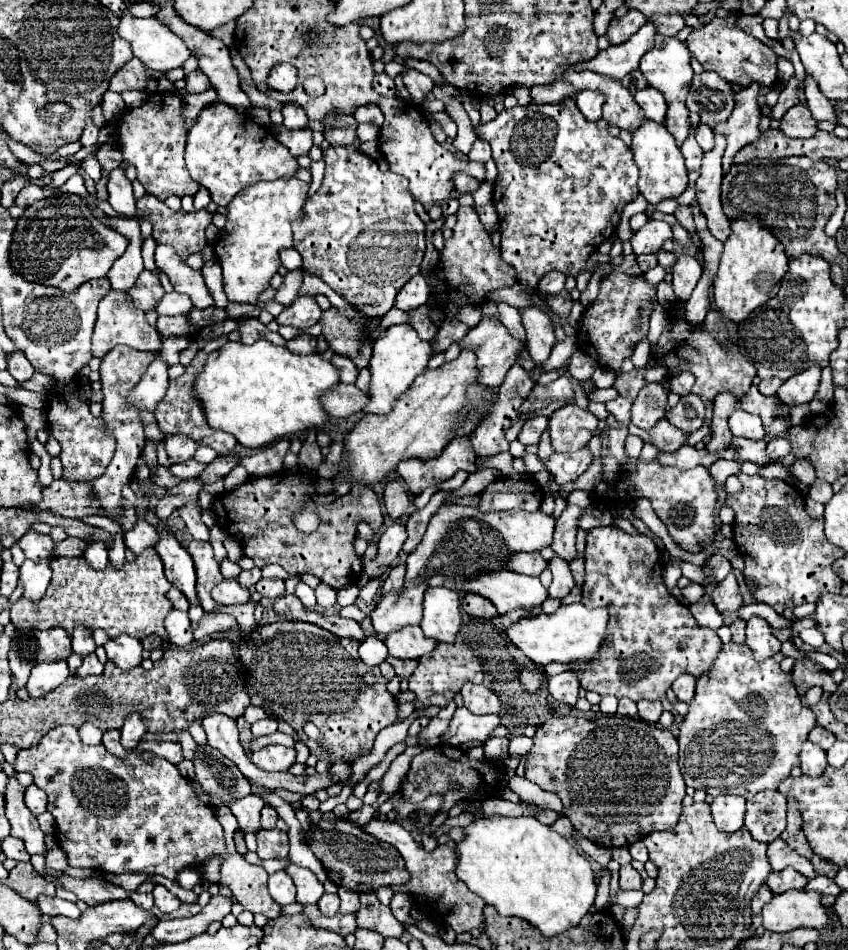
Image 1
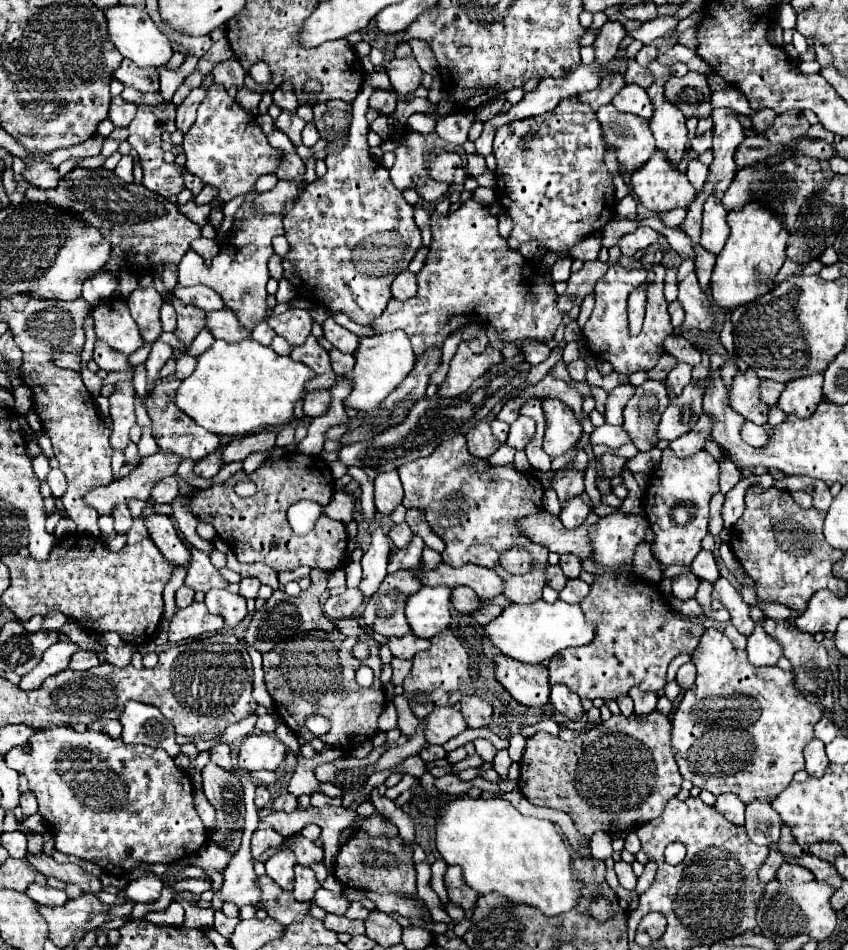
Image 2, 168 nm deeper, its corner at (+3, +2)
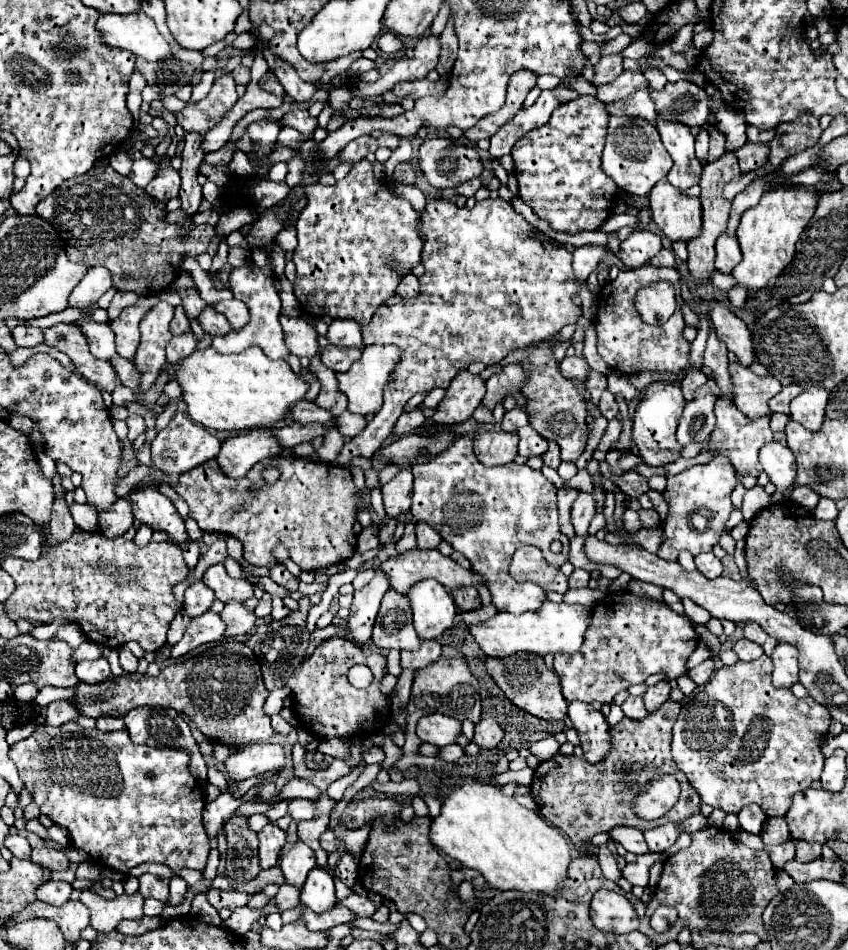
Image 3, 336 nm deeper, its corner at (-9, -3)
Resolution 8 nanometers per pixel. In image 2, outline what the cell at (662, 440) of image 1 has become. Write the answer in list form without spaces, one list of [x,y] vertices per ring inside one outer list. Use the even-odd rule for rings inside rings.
[[[701,414],[701,420],[695,424],[695,428],[689,430],[689,434],[683,434],[681,438],[671,440],[669,448],[681,458],[691,456],[693,452],[703,448],[703,442],[707,438],[711,438],[711,424],[713,424],[713,420],[707,414]]]

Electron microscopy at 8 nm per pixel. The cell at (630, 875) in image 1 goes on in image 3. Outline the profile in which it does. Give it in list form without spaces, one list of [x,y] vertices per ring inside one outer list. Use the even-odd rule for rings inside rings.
[[[649,851],[649,853],[637,857],[635,863],[627,863],[621,873],[623,873],[623,877],[625,877],[631,885],[647,887],[647,883],[649,883],[649,869],[651,869],[655,863],[659,863],[659,861],[663,861],[663,855]]]

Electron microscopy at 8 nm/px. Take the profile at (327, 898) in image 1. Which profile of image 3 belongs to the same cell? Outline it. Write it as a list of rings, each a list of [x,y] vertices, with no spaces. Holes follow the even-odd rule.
[[[351,893],[347,899],[343,899],[339,903],[343,903],[347,909],[351,909],[357,917],[371,917],[377,911],[377,903],[373,903],[369,897],[361,897],[355,893]]]

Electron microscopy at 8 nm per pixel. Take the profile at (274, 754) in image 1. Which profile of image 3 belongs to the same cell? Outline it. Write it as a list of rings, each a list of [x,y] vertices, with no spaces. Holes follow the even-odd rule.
[[[251,743],[225,759],[225,771],[233,781],[257,777],[265,771],[285,767],[285,751],[275,743]]]

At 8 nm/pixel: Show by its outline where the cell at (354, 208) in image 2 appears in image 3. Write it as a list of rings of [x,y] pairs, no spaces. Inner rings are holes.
[[[361,159],[349,175],[337,181],[333,187],[321,183],[307,187],[307,207],[297,219],[299,245],[293,251],[293,263],[297,265],[295,297],[307,315],[329,315],[333,319],[355,319],[359,325],[371,321],[377,307],[395,295],[397,283],[403,275],[421,263],[423,243],[417,233],[419,215],[409,201],[397,197],[383,179],[375,179],[373,167],[367,159]]]

